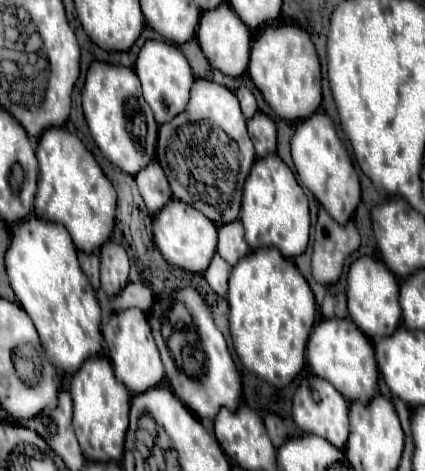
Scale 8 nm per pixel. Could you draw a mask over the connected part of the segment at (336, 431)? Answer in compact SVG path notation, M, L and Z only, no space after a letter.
M309 375L301 381L299 389L293 395L293 421L303 433L319 435L337 449L343 449L349 437L349 403L329 381Z

